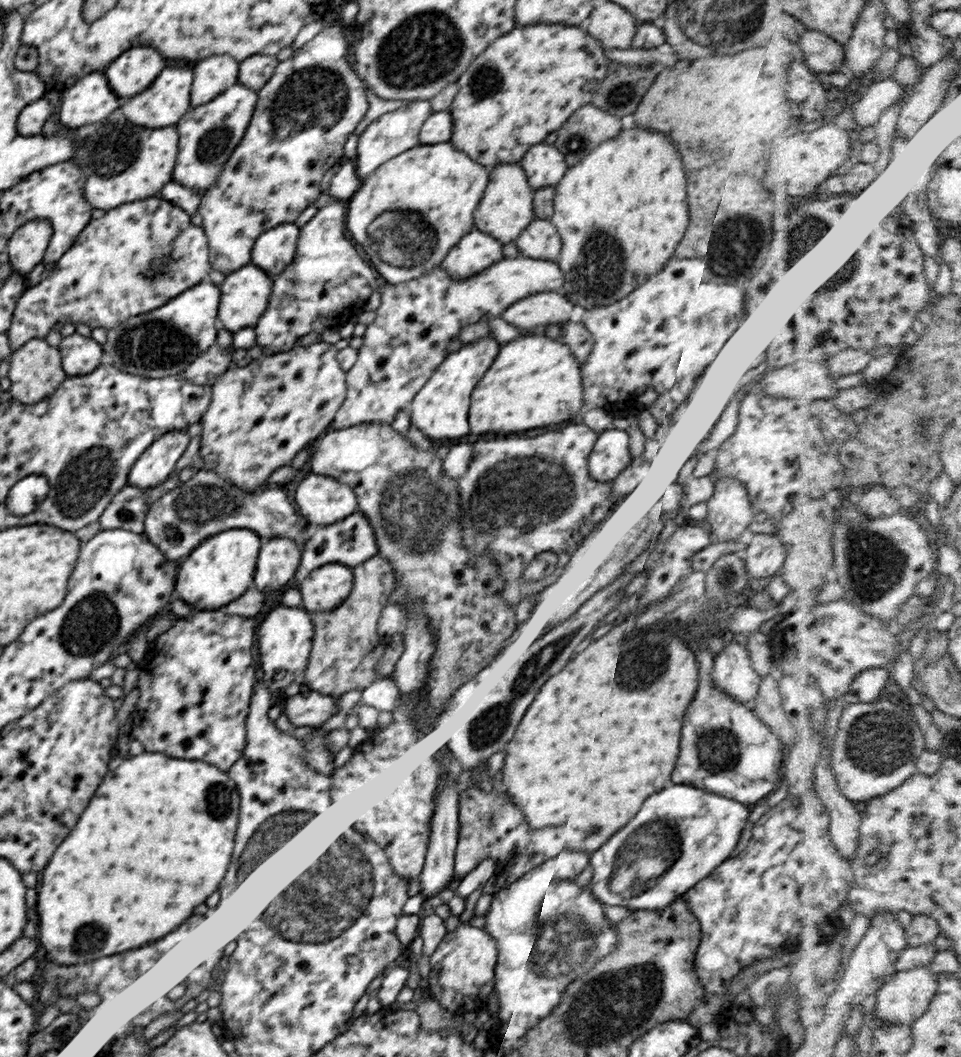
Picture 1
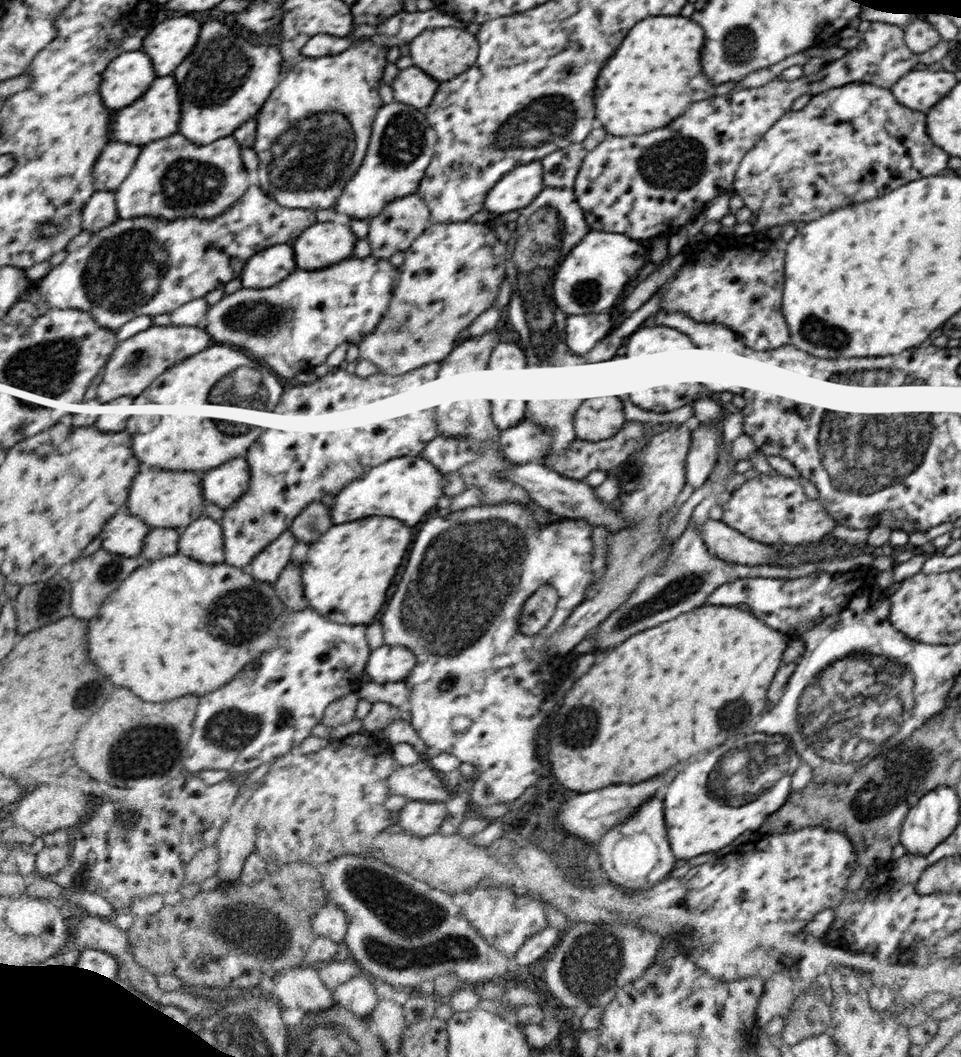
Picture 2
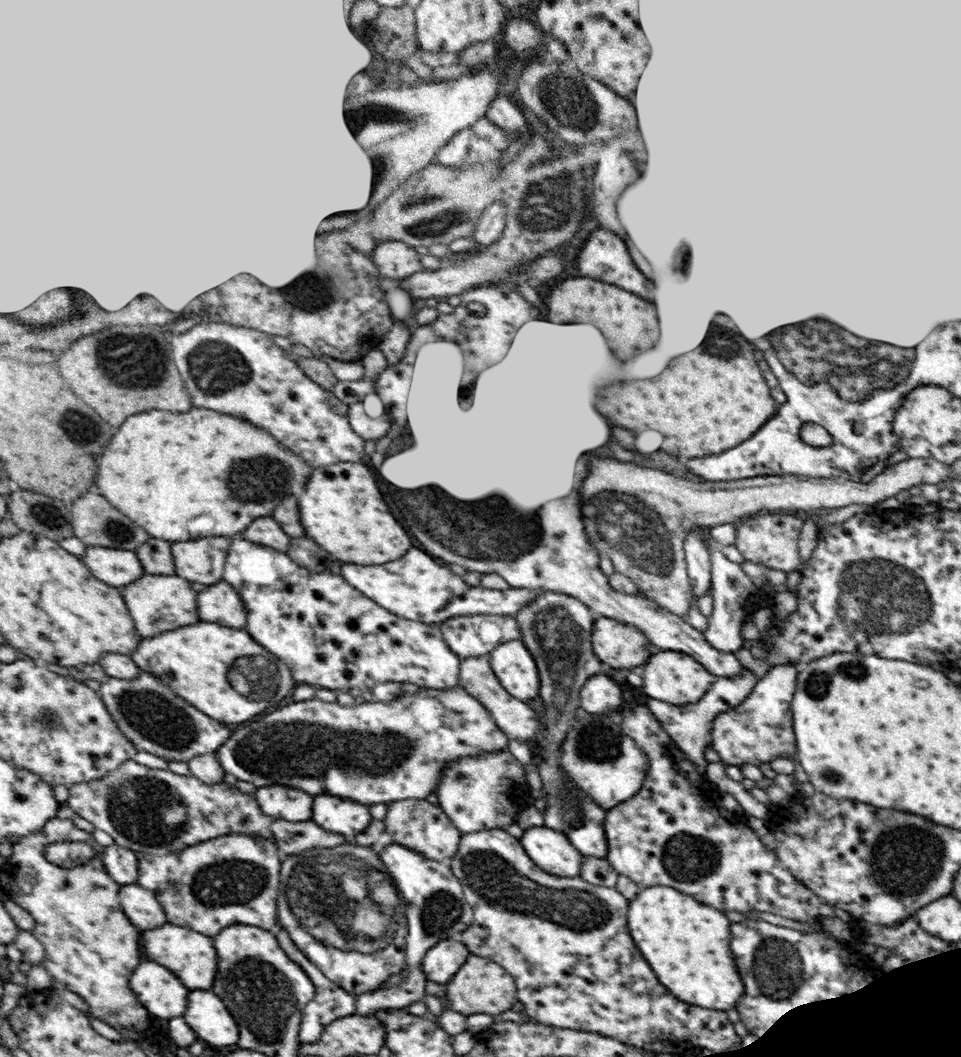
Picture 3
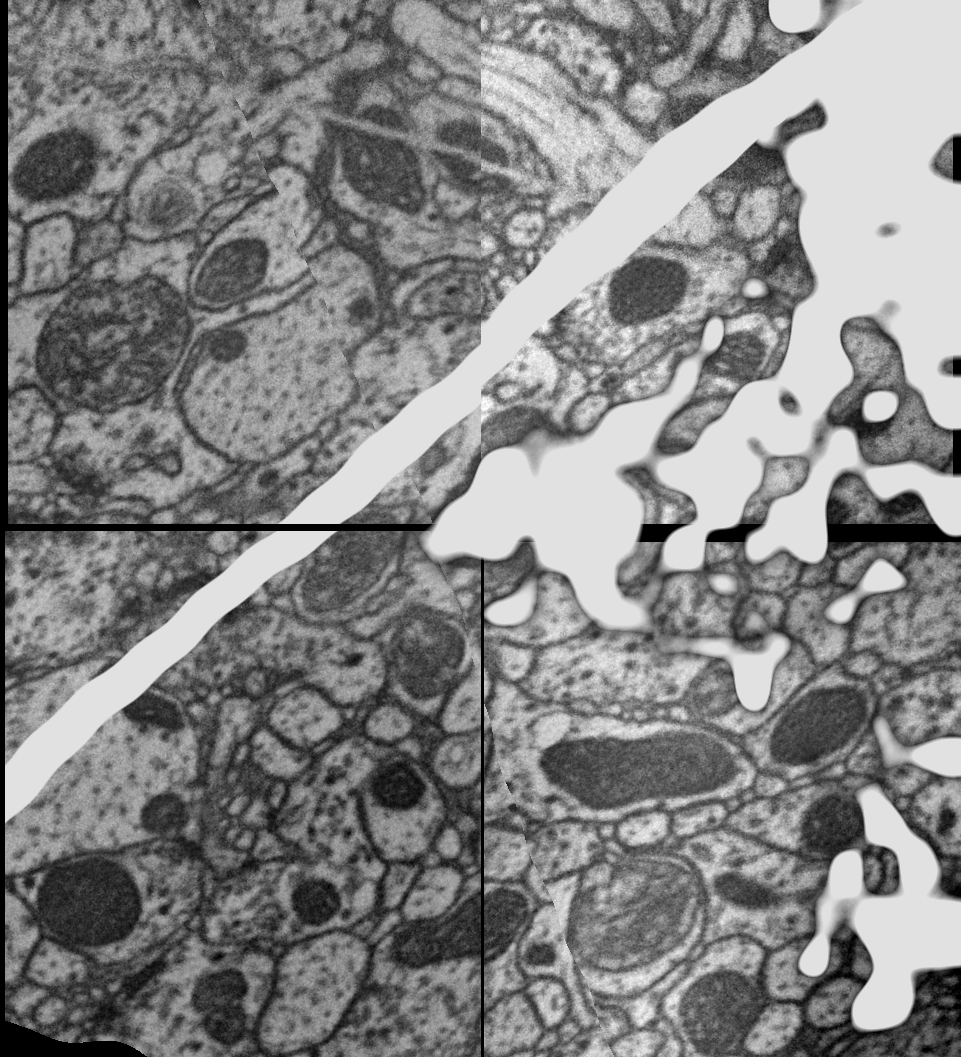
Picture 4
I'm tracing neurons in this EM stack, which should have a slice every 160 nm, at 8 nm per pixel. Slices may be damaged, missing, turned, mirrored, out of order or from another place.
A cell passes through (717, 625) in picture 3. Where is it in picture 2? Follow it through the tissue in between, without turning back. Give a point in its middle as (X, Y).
(690, 575)

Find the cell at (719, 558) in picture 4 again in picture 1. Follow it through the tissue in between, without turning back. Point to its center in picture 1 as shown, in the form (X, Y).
(545, 307)

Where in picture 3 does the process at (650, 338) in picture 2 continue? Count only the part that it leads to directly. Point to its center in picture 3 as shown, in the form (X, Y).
(673, 676)

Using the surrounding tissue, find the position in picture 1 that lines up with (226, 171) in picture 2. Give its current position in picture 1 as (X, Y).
(196, 183)

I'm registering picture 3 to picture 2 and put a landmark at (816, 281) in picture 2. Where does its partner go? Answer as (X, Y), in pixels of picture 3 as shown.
(833, 733)

